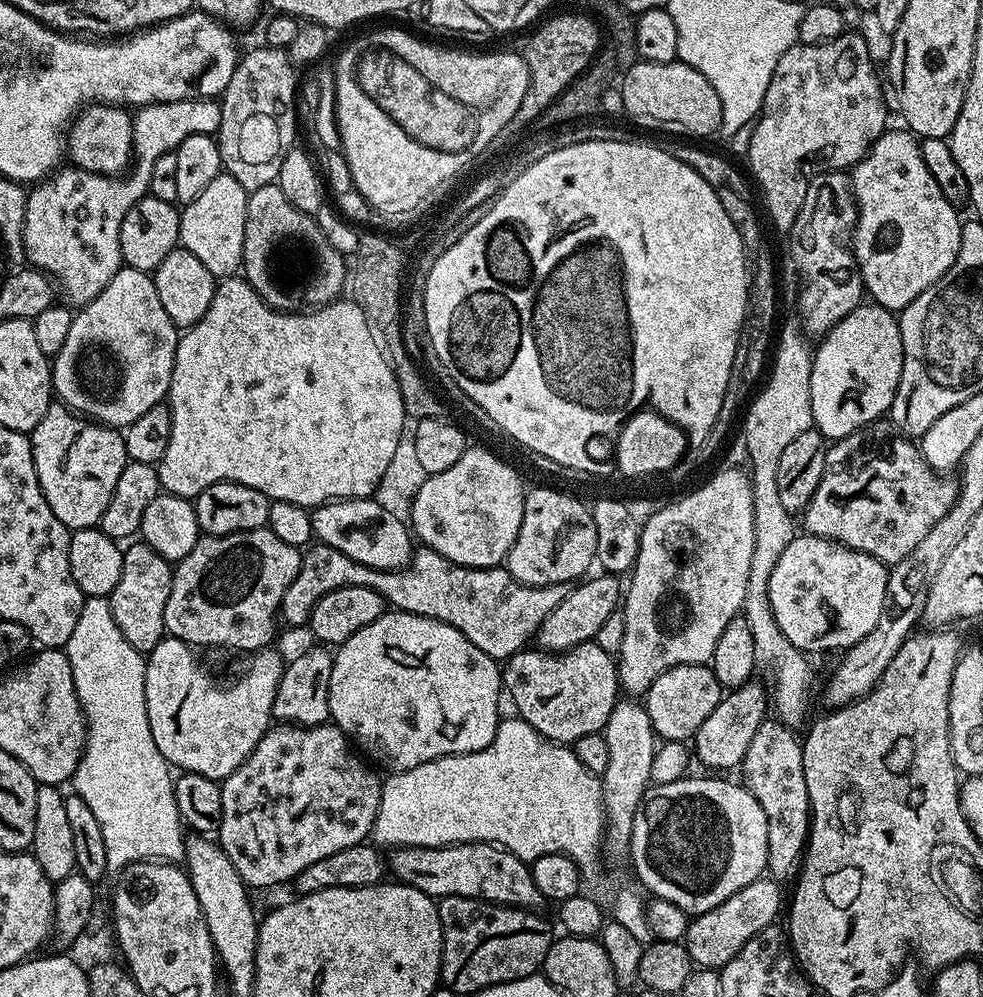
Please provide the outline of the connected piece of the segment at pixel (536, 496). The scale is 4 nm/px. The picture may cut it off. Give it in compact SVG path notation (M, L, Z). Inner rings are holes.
M529 487L524 493L522 526L518 530L518 538L514 538L514 546L508 552L506 567L509 574L523 584L568 586L579 581L589 571L587 568L591 564L593 566L596 560L595 538L594 518L587 503L584 505L582 501L575 500L570 493L559 492L556 488Z

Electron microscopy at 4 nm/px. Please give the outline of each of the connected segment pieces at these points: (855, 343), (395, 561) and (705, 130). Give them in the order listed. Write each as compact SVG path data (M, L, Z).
M875 302L861 303L846 318L842 318L815 345L810 370L810 406L815 431L824 435L825 441L835 442L850 434L867 429L880 415L887 413L894 402L902 374L902 338L900 322L887 308Z
M374 498L330 500L311 509L311 514L313 537L321 544L334 546L334 550L342 550L346 558L354 558L362 566L393 572L405 568L412 558L414 536L409 525L394 518Z
M640 60L624 75L618 87L625 113L644 124L653 124L656 128L665 128L668 131L665 133L683 134L688 138L720 131L722 102L718 102L718 93L714 91L714 86L710 86L710 82L706 82L706 78L702 78L702 74L698 74L698 70L688 64Z

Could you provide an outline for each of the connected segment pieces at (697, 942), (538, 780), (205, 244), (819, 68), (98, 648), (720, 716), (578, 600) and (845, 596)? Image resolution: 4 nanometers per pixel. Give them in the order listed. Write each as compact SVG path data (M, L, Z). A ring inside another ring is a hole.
M761 878L742 886L726 902L714 906L714 910L701 912L695 918L689 919L688 929L682 941L684 949L690 954L696 968L723 968L754 934L773 927L777 923L776 915L781 915L780 888L781 885L772 878Z
M501 719L496 726L494 738L488 741L485 748L476 752L463 752L457 756L440 756L430 762L422 762L405 772L392 772L389 780L383 781L378 802L378 814L372 827L371 839L377 845L389 844L389 849L398 848L445 848L451 844L499 844L507 852L512 852L519 860L531 862L542 858L546 854L566 854L580 868L581 877L588 878L600 868L602 861L601 844L604 838L604 799L600 789L601 777L595 772L586 770L582 762L572 753L571 747L565 746L555 740L548 740L534 726L530 726L524 720Z
M221 174L214 178L214 182L210 182L210 186L206 186L206 190L202 190L202 194L198 194L198 198L194 198L194 202L183 205L180 214L180 244L186 250L190 250L190 254L194 254L194 258L198 258L198 262L202 262L202 266L206 266L206 270L210 270L212 276L232 278L241 271L244 262L244 231L249 195L242 182L238 182L238 178Z
M846 30L841 34L838 38L834 38L830 42L822 42L821 44L815 44L814 46L806 46L805 44L797 42L796 45L793 46L790 50L786 50L786 54L782 54L782 58L778 58L778 66L774 70L774 78L770 78L770 86L766 90L766 98L764 99L764 105L762 106L762 110L760 111L760 115L756 117L754 121L754 127L751 129L752 137L748 140L748 164L752 167L752 176L751 179L754 181L756 179L756 184L758 187L764 191L764 208L768 211L768 216L772 219L772 224L774 227L780 231L780 234L786 234L790 229L794 226L794 218L798 218L798 210L802 210L802 198L806 198L806 186L810 181L813 180L815 176L817 176L820 172L835 172L837 170L848 170L859 162L868 152L868 149L871 148L872 143L876 141L877 138L881 136L883 132L889 127L888 124L888 108L884 105L884 88L880 85L880 80L876 77L876 68L872 65L872 56L868 53L868 44L863 40L862 37L859 36L858 33L852 32L852 30Z
M89 596L85 599L78 626L74 626L74 634L70 634L66 651L74 674L74 690L84 711L84 721L88 723L88 740L70 784L76 787L73 788L75 795L90 806L98 827L102 829L108 872L118 874L139 860L183 861L186 828L176 801L174 772L168 761L162 758L158 746L154 746L154 734L150 734L150 718L146 714L146 656L134 650L134 646L126 642L126 634L118 630L109 597Z
M749 682L742 687L721 695L718 706L714 706L714 714L698 726L694 737L694 756L701 760L708 768L739 769L744 761L746 746L754 739L758 726L770 712L770 696L763 683ZM696 744L696 748L695 748Z
M616 574L589 575L565 591L562 602L550 610L550 614L536 633L534 640L543 651L569 652L574 646L595 641L598 629L610 614L622 604L622 580Z
M797 534L790 546L786 546L778 562L774 562L774 571L770 574L768 597L774 618L778 622L778 630L782 630L788 641L805 654L832 652L835 648L847 650L862 642L862 638L866 638L866 634L870 634L870 630L878 626L878 618L886 602L888 569L889 565L878 558L862 554L845 544L835 544L821 536Z

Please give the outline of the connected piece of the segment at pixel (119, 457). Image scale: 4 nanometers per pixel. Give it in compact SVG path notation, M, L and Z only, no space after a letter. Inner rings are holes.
M53 402L30 439L38 482L50 510L69 530L97 527L106 506L110 506L118 477L130 462L123 435L107 424L97 424L73 412L65 404Z

